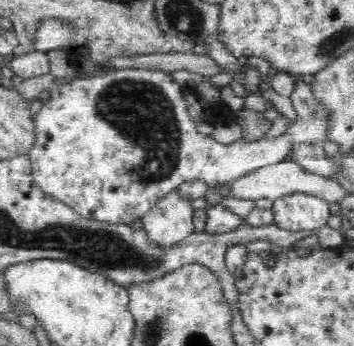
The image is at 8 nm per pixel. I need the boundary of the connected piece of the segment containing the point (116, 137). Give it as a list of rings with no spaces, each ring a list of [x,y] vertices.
[[[120,69],[107,75],[75,78],[71,83],[56,85],[50,89],[49,101],[34,115],[35,139],[28,151],[32,178],[43,193],[68,205],[83,218],[111,224],[131,224],[135,219],[141,220],[162,197],[183,182],[201,180],[210,187],[222,186],[254,169],[289,159],[293,149],[299,145],[324,143],[333,121],[331,110],[327,110],[321,98],[315,96],[312,87],[305,84],[301,77],[294,77],[298,85],[290,99],[297,113],[295,122],[282,134],[263,136],[253,141],[241,138],[227,145],[199,133],[184,103],[186,88],[165,71]]]

